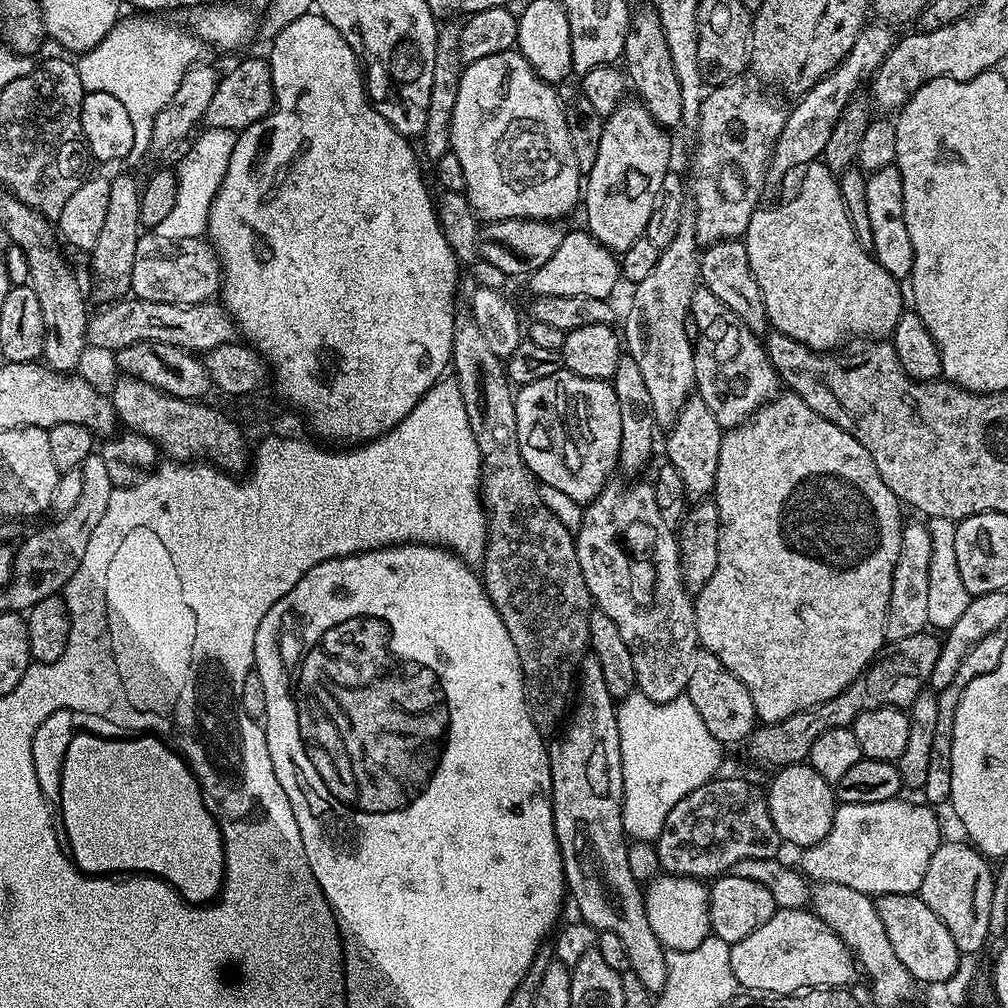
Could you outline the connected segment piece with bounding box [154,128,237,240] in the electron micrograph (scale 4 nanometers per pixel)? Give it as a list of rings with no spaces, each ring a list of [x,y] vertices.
[[[210,128],[201,133],[200,137],[197,135],[191,141],[192,149],[181,158],[180,165],[175,165],[178,198],[174,202],[174,210],[170,210],[170,214],[166,214],[166,219],[154,230],[155,235],[162,238],[177,240],[203,237],[207,233],[210,206],[226,178],[230,154],[234,154],[237,133],[221,128]]]

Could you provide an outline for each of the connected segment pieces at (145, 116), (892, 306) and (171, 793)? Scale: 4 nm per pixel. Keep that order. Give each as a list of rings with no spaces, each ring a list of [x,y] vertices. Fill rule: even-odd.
[[[121,19],[94,46],[75,61],[78,78],[82,78],[85,92],[111,94],[126,106],[130,122],[138,126],[150,126],[154,118],[174,98],[174,90],[182,82],[186,70],[201,59],[202,45],[191,32],[179,27],[167,28],[164,24],[155,24],[155,19]]]
[[[812,162],[803,169],[802,175],[804,177],[800,180],[800,189],[797,190],[796,196],[774,205],[773,208],[757,207],[756,213],[750,218],[750,226],[744,231],[742,237],[746,246],[746,254],[750,254],[750,270],[754,270],[754,278],[762,290],[769,325],[775,331],[802,342],[808,348],[813,348],[815,352],[833,351],[847,336],[860,336],[856,338],[891,337],[894,326],[898,326],[898,318],[906,311],[906,296],[905,293],[904,296],[900,293],[901,281],[886,274],[886,270],[882,270],[882,266],[876,261],[875,255],[869,249],[864,248],[862,242],[858,242],[858,238],[854,234],[854,226],[850,226],[850,214],[846,214],[846,202],[842,202],[837,173],[831,172],[823,162]]]
[[[78,732],[67,746],[58,814],[63,818],[73,863],[87,875],[174,882],[180,896],[192,902],[216,902],[228,886],[224,835],[206,806],[196,776],[163,739],[152,734],[132,739],[136,740],[112,740]]]

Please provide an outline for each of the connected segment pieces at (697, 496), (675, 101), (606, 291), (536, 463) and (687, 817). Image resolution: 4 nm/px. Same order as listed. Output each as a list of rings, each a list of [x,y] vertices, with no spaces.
[[[698,394],[689,396],[682,406],[678,418],[667,429],[668,456],[667,463],[678,470],[682,477],[682,486],[686,486],[689,501],[699,502],[711,497],[716,490],[716,475],[718,474],[718,450],[722,450],[724,432],[718,426],[718,418],[706,402]]]
[[[655,7],[640,8],[637,12],[635,9],[631,13],[622,64],[626,69],[631,91],[632,88],[636,91],[635,99],[644,105],[650,118],[654,118],[654,122],[658,122],[665,130],[676,127],[679,129],[682,124],[682,90],[678,86],[678,74],[674,74],[674,66],[670,62],[666,34],[662,34],[662,22]]]
[[[587,230],[581,232],[565,231],[562,243],[558,245],[558,250],[554,250],[554,255],[536,272],[527,277],[526,283],[533,288],[536,296],[566,296],[568,294],[586,294],[586,298],[602,298],[608,300],[611,292],[615,290],[616,283],[621,283],[619,259],[606,246],[602,246],[592,237],[592,233]]]
[[[561,370],[539,382],[519,385],[515,398],[518,446],[526,466],[545,489],[553,488],[561,492],[561,497],[577,500],[581,506],[587,505],[609,483],[611,476],[608,475],[612,468],[614,472],[620,455],[622,422],[618,415],[618,398],[611,383]]]
[[[736,776],[720,779],[713,778],[707,784],[698,786],[698,790],[686,794],[686,798],[682,798],[682,802],[678,802],[678,806],[674,806],[670,814],[666,814],[666,826],[654,841],[658,862],[665,873],[711,882],[718,876],[731,873],[734,862],[742,862],[755,856],[774,860],[781,855],[782,841],[770,818],[765,789],[755,788],[750,781],[739,780]]]

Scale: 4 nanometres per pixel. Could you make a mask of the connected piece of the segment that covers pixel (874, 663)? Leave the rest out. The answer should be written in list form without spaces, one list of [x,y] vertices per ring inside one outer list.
[[[925,630],[918,634],[910,634],[910,638],[898,638],[885,643],[880,653],[870,661],[850,682],[850,686],[842,694],[834,694],[826,702],[813,708],[798,710],[790,714],[790,718],[782,718],[782,722],[760,724],[752,731],[746,741],[748,756],[756,764],[765,764],[771,770],[779,770],[788,764],[802,764],[807,761],[810,746],[814,746],[814,738],[826,730],[835,728],[851,728],[858,714],[866,710],[879,708],[907,708],[912,705],[916,692],[908,692],[908,680],[931,681],[934,662],[938,662],[941,637]]]

